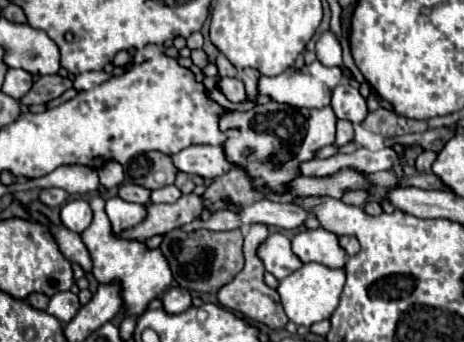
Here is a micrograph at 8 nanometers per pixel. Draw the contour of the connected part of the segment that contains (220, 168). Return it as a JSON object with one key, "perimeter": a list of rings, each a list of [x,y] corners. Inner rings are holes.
{"perimeter":[[[203,144],[189,146],[171,158],[177,170],[195,174],[195,176],[203,176],[203,178],[217,178],[221,174],[227,174],[233,168],[237,170],[241,168],[241,166],[233,166],[233,162],[225,158],[223,146],[203,146]]]}

